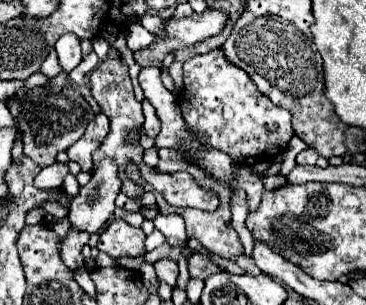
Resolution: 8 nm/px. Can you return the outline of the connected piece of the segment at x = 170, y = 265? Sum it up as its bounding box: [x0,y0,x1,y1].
[154,257,178,285]

